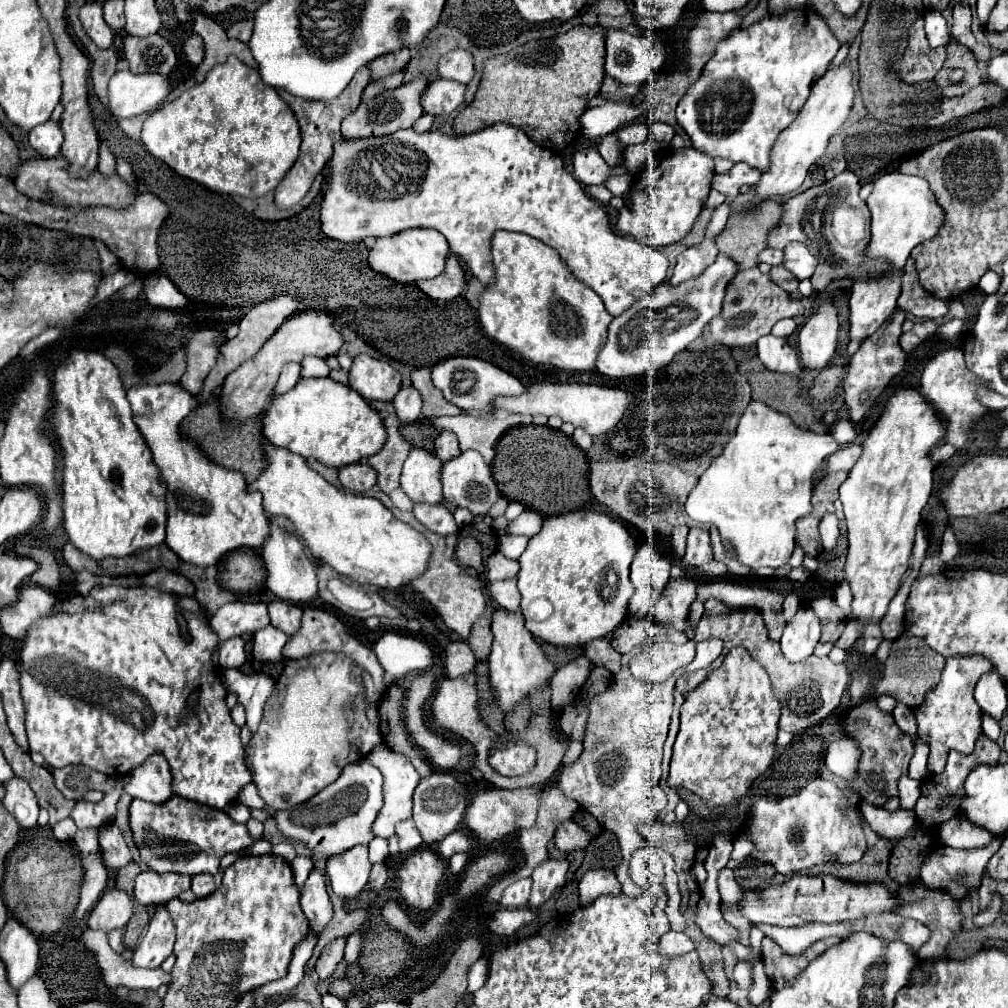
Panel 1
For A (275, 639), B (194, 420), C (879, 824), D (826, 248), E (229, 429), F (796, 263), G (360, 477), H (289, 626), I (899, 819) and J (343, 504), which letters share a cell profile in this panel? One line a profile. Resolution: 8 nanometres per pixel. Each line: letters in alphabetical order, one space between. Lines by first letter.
A
B E
C I
D
F
G
H
J

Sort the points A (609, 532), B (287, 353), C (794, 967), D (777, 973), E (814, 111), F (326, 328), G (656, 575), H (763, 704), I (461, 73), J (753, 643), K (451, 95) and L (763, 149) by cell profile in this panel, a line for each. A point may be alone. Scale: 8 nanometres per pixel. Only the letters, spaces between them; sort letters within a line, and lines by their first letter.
A
B F
C D
E
G
H
I
J
K
L

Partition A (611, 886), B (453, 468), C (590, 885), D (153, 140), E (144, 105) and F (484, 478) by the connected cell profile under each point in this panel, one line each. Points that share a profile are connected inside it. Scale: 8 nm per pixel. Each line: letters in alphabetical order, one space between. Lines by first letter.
A C
B F
D
E

